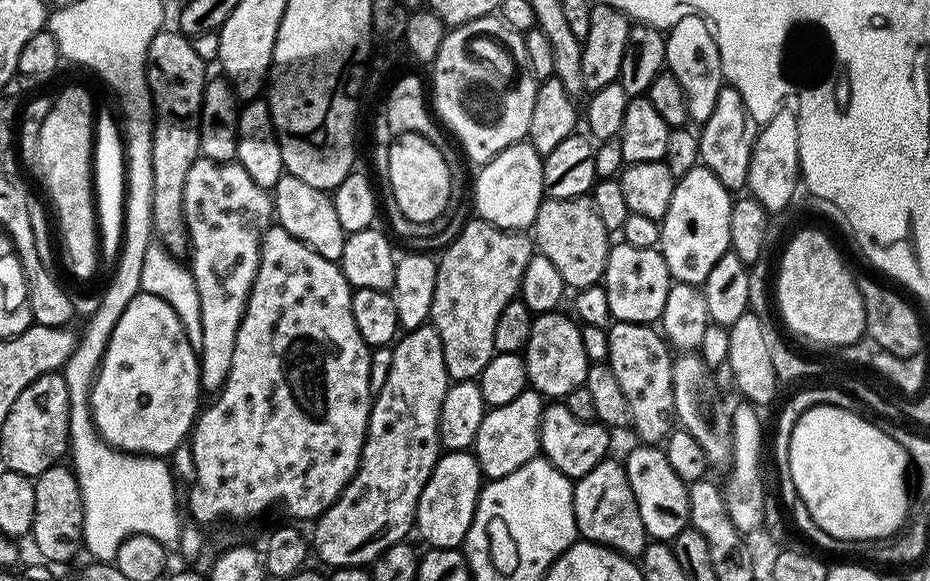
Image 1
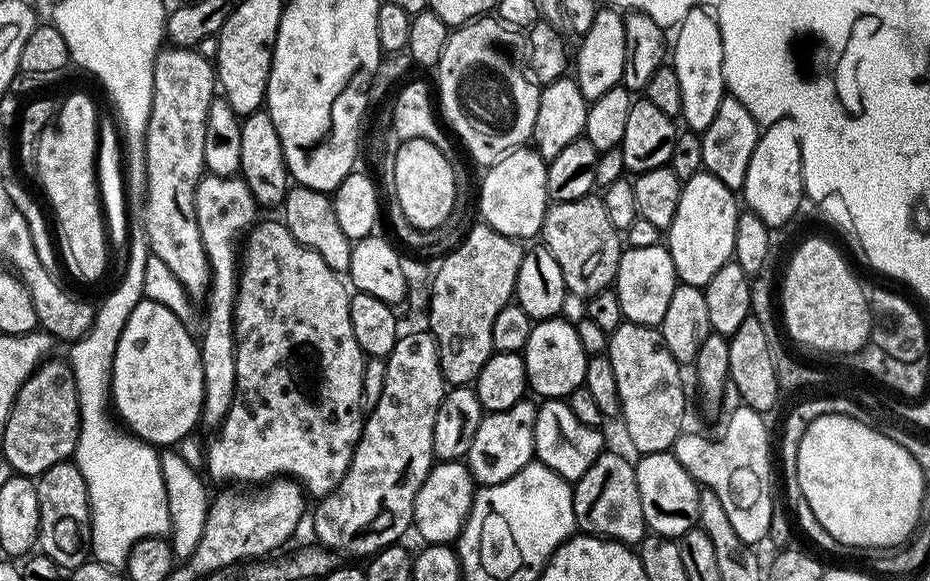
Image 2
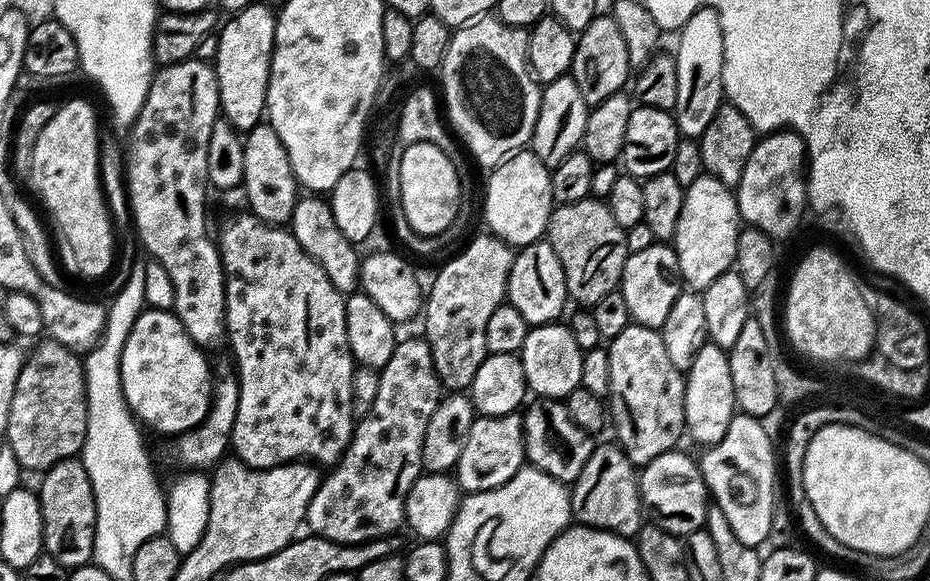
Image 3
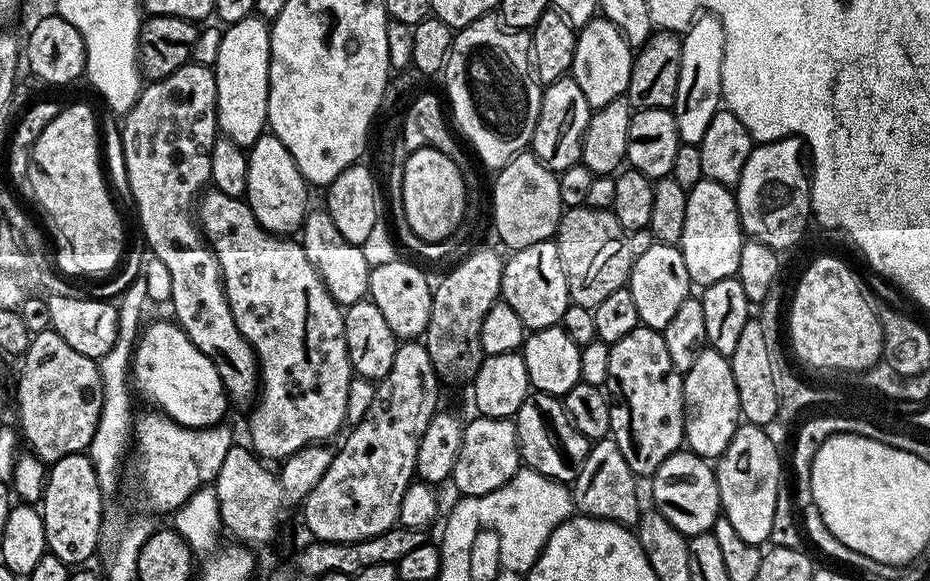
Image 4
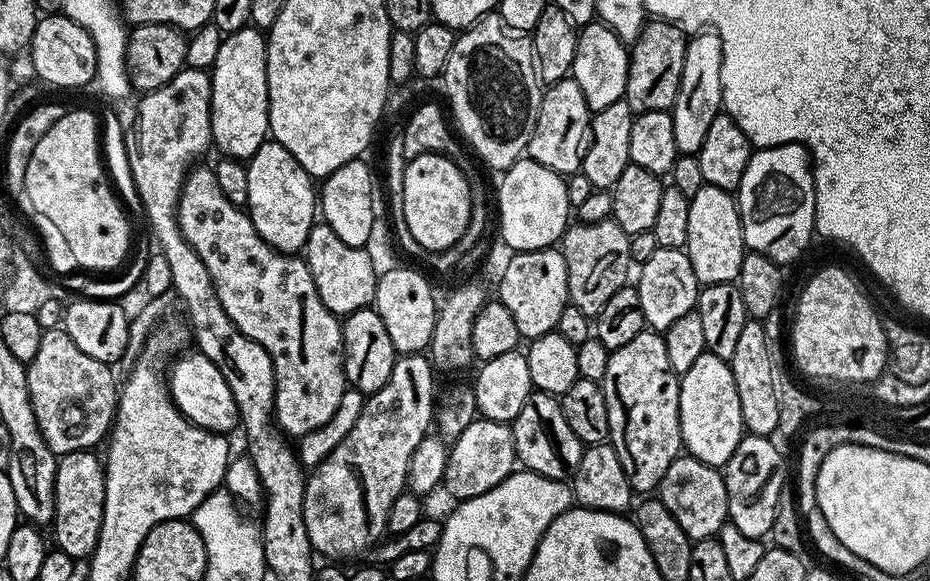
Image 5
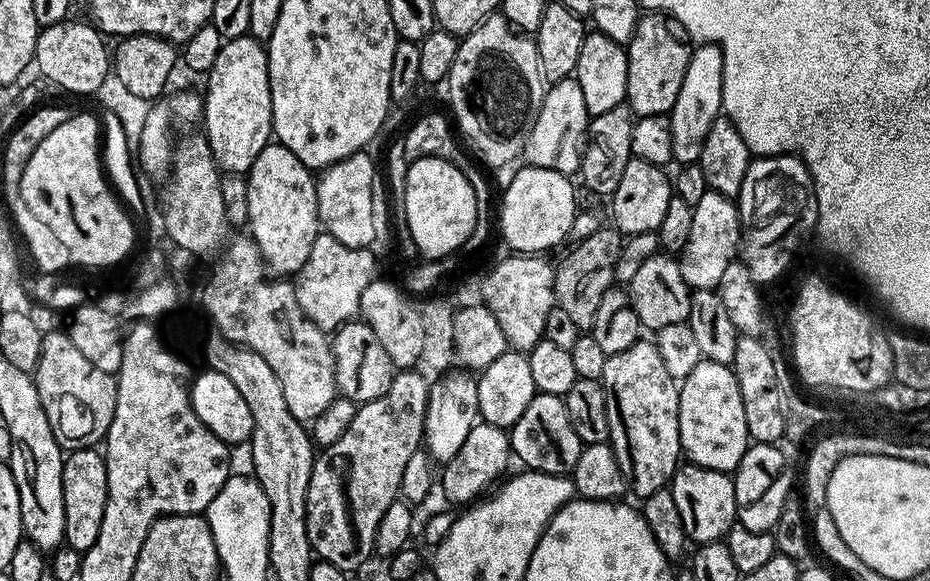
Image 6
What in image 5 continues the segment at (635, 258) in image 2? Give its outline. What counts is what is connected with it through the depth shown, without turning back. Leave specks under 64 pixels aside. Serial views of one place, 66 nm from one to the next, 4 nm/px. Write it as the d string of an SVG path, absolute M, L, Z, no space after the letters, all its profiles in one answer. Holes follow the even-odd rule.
M658 248L650 258L639 265L640 277L635 277L634 286L638 290L638 302L642 306L644 323L649 329L661 334L682 314L690 314L696 307L702 287L694 274L694 266L690 266L690 258L684 248Z

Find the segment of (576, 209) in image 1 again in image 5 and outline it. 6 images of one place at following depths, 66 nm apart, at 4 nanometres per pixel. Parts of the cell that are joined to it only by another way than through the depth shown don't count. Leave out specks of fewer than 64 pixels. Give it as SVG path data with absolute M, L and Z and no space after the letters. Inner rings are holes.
M611 218L593 224L576 222L562 237L562 251L568 275L569 301L574 306L578 306L582 314L594 318L602 310L602 306L606 306L606 302L610 302L610 298L614 298L614 294L618 294L618 290L629 283L628 267L633 267L634 264L631 239L624 233L622 226L618 226Z

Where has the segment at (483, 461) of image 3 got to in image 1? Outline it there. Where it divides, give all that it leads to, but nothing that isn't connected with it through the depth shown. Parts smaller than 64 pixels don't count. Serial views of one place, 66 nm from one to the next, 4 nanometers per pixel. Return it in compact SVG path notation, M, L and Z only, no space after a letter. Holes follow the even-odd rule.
M526 390L514 398L514 402L506 402L506 406L488 408L482 418L482 426L478 426L478 438L474 445L474 455L480 464L480 471L488 480L506 478L506 474L514 474L526 462L537 459L540 452L540 423L544 413L545 397L535 390Z

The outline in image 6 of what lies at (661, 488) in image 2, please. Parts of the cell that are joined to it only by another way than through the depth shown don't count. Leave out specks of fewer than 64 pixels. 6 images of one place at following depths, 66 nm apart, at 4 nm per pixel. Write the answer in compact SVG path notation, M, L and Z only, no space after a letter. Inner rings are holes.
M684 462L677 467L672 476L670 491L674 498L674 506L678 506L678 514L682 518L684 533L689 541L697 545L710 544L727 537L728 531L732 529L733 524L737 523L734 482L727 472L710 470L691 462Z

